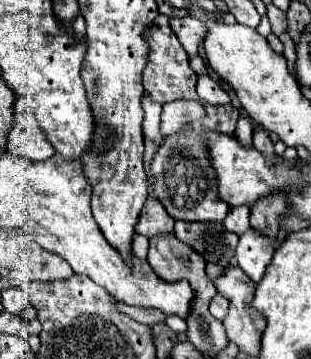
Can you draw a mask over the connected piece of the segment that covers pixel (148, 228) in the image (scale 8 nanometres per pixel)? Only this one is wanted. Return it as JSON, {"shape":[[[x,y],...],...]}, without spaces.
{"shape":[[[151,201],[151,215],[145,211],[139,215],[139,223],[135,225],[135,233],[141,233],[145,237],[171,233],[174,230],[175,219],[167,215],[165,207],[157,201]]]}

